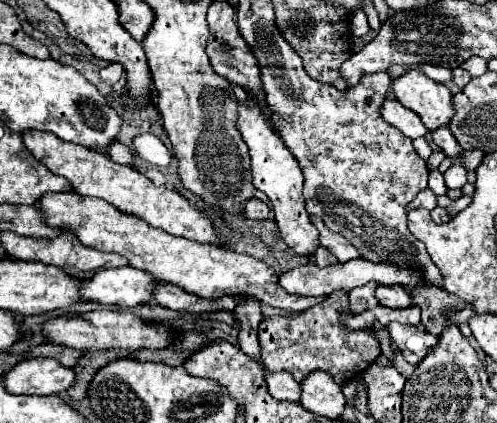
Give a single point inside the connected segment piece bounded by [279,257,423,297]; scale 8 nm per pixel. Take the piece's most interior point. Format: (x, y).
(308, 280)

